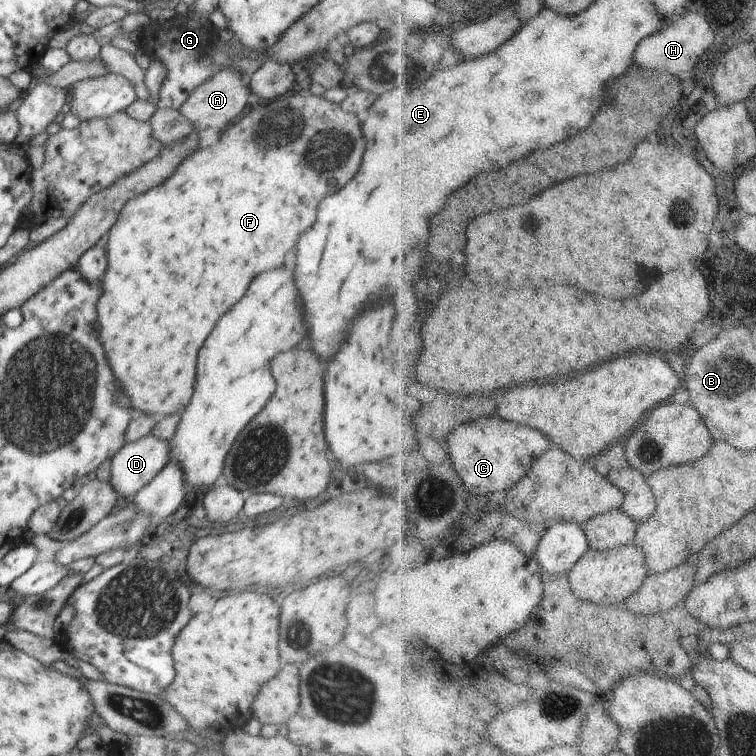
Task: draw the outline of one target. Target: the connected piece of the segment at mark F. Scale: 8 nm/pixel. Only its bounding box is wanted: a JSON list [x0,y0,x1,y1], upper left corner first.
[97,89,362,418]

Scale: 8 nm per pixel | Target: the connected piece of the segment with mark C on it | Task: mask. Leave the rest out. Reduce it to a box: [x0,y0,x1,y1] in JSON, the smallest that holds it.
[447,413,554,494]

